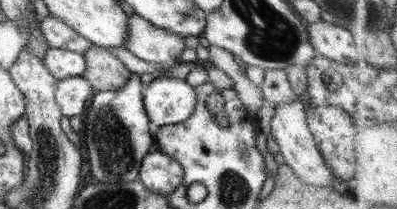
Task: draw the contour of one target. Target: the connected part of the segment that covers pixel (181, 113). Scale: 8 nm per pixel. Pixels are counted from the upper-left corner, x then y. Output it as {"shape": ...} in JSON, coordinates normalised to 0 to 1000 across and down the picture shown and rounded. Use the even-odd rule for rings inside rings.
{"shape":[[[438,368],[388,373],[360,455],[360,493],[388,598],[469,584],[489,545],[494,445],[466,383]]]}

